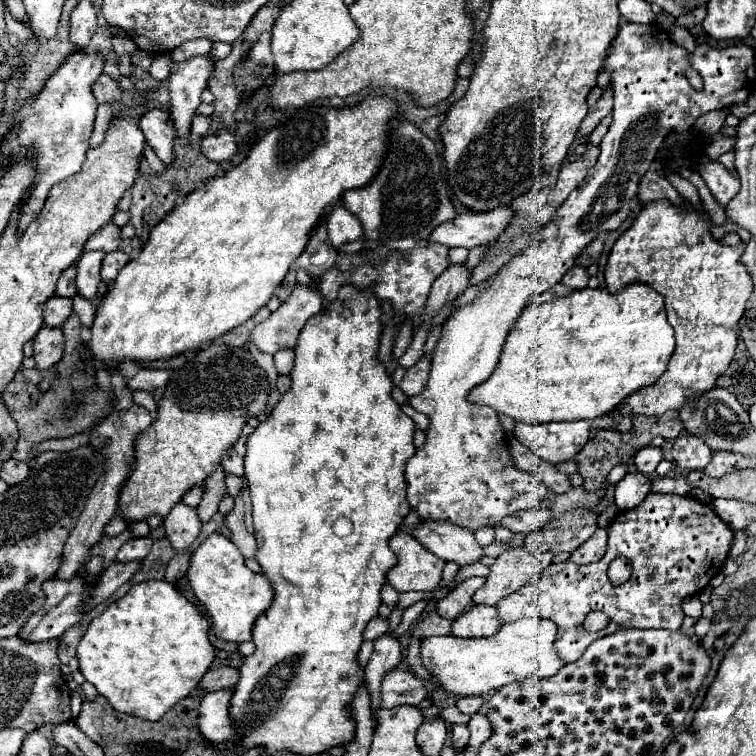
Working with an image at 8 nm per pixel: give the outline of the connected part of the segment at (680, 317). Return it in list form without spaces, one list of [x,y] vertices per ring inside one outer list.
[[[668,201],[650,203],[640,211],[634,219],[632,227],[620,235],[614,243],[608,263],[606,263],[606,289],[610,293],[618,293],[620,289],[632,283],[644,283],[654,287],[656,293],[664,297],[668,321],[676,331],[676,349],[670,357],[668,369],[652,387],[644,387],[636,395],[630,395],[616,409],[618,415],[664,415],[666,411],[678,411],[688,401],[696,401],[704,391],[710,391],[716,385],[716,379],[728,369],[734,359],[734,349],[738,343],[738,321],[746,309],[746,303],[752,295],[752,279],[746,273],[746,267],[740,263],[740,255],[744,253],[744,245],[720,245],[710,235],[710,219],[704,213],[698,213],[692,205],[674,207]]]

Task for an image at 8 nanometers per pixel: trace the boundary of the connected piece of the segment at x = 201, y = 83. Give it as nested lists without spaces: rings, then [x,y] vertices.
[[[198,55],[182,63],[172,63],[170,71],[170,105],[172,121],[176,125],[178,137],[190,131],[192,117],[200,105],[200,95],[206,89],[208,79],[214,73],[212,55]]]

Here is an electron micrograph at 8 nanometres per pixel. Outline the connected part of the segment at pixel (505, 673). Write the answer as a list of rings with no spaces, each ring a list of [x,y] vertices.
[[[520,619],[504,623],[496,635],[484,639],[460,639],[454,635],[428,637],[422,643],[422,663],[432,675],[436,675],[434,679],[454,695],[488,695],[506,683],[526,677],[552,677],[564,667],[566,663],[554,649],[556,633],[556,623],[550,619]]]

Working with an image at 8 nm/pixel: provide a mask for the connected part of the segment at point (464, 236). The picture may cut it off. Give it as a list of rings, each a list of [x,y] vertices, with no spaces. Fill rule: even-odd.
[[[496,207],[488,213],[462,211],[454,221],[448,221],[434,229],[430,243],[442,243],[446,247],[478,247],[494,241],[512,221],[512,207]]]

